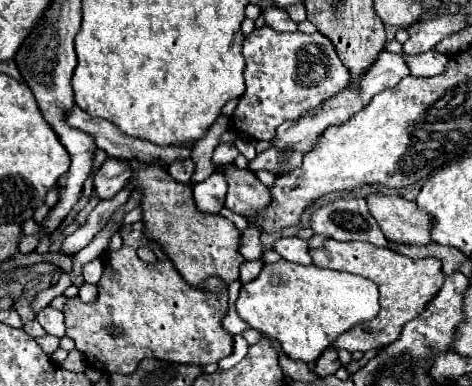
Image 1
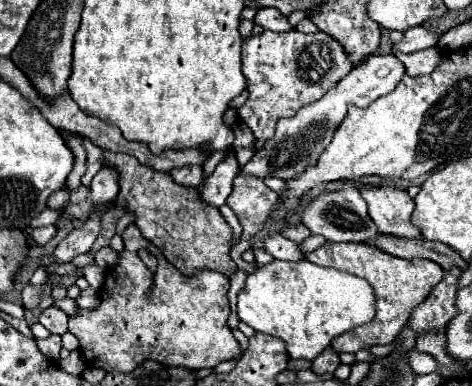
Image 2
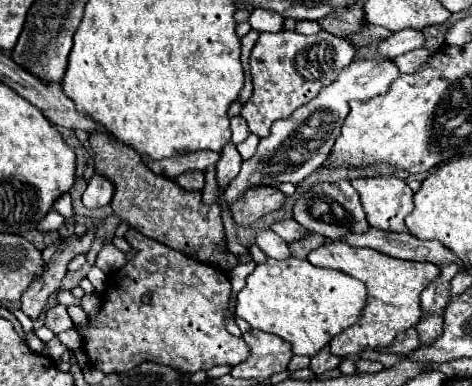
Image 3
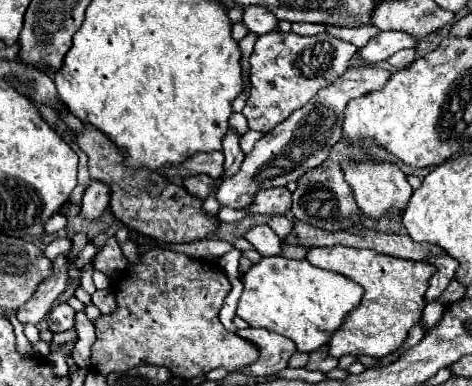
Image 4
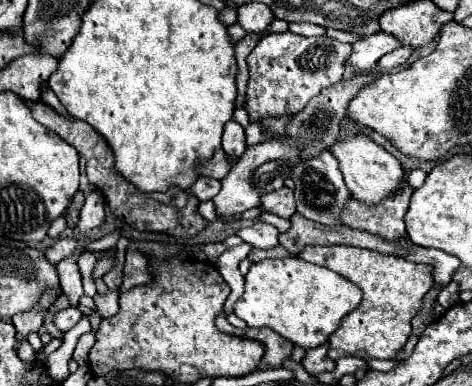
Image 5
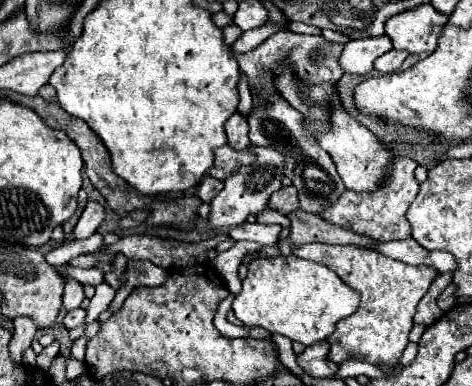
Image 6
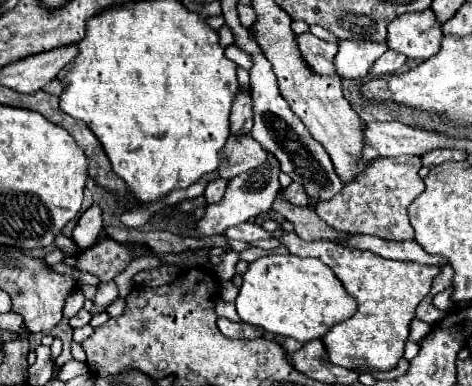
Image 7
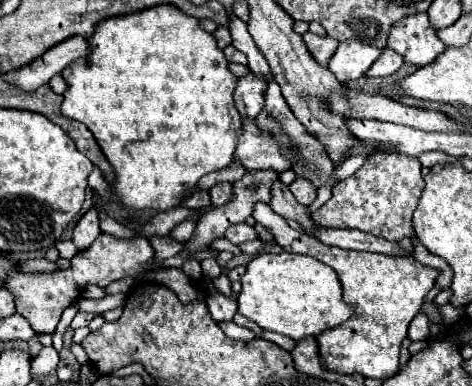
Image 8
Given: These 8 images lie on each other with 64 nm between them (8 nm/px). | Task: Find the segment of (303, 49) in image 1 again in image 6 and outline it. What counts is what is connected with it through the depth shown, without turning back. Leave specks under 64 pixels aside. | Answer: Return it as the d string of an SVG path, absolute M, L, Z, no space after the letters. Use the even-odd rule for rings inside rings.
M290 30L286 32L276 32L272 34L268 40L264 40L258 48L250 50L250 52L232 52L240 70L248 76L250 80L250 90L256 86L256 76L260 72L264 72L264 68L268 68L268 72L272 72L274 76L278 74L278 66L282 58L292 58L292 68L298 74L298 78L304 84L322 84L322 82L338 82L342 78L340 66L338 66L338 56L342 52L342 44L334 44L324 40L322 36L308 36L308 34L292 34Z

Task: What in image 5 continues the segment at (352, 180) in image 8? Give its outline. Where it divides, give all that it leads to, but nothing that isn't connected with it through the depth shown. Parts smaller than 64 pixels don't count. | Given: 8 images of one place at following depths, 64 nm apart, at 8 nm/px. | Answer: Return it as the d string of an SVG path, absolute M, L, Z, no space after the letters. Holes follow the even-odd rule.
M404 172L402 186L392 196L380 200L374 206L356 198L348 198L346 206L340 210L340 220L350 228L366 230L374 236L380 236L382 240L400 240L406 236L404 216L408 212L412 192L414 188L408 184L408 172Z

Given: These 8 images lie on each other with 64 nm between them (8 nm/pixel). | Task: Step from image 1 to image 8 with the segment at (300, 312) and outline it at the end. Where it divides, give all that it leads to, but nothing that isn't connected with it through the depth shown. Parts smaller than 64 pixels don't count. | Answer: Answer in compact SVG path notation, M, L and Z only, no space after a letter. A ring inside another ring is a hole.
M260 254L248 262L240 282L242 292L236 298L238 312L260 328L290 336L292 340L318 336L326 328L338 326L352 316L352 308L342 300L338 274L330 266L304 254Z

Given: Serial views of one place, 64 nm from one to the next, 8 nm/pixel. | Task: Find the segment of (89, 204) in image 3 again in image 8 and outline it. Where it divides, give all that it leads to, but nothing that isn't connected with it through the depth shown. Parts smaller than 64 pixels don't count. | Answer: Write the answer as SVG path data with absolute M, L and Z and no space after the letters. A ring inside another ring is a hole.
M90 208L82 220L74 226L74 234L72 234L72 242L78 250L86 250L90 248L90 244L96 240L96 236L100 236L100 226L98 226L98 212L94 208Z

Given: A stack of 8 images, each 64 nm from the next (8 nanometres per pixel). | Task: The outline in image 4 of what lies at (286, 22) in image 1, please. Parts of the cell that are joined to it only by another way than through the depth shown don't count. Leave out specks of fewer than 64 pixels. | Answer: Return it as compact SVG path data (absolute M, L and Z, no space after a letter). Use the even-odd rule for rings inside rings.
M246 6L244 8L244 20L242 22L246 24L246 28L250 32L254 32L258 36L260 34L274 32L276 30L276 24L278 24L276 16L270 10L266 10L264 6Z

